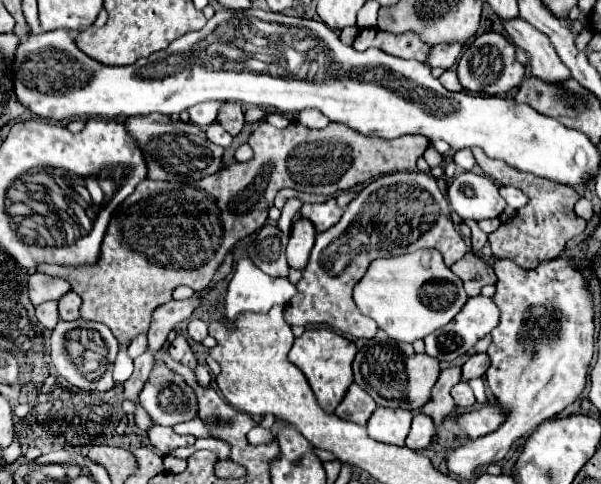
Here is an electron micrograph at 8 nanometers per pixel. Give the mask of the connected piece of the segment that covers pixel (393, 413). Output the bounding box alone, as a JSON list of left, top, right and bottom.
[367,408,413,446]

